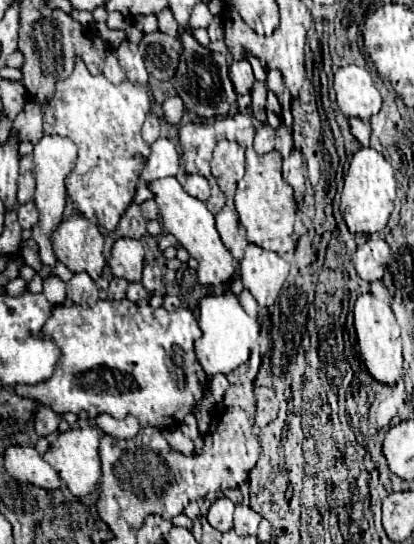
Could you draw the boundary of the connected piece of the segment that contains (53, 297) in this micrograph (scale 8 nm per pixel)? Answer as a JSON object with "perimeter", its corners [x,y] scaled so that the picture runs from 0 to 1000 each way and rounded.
{"perimeter":[[[135,506],[106,509],[106,535],[101,539],[126,564],[140,564],[159,553],[159,535],[164,535],[159,520],[145,509],[135,509]]]}

